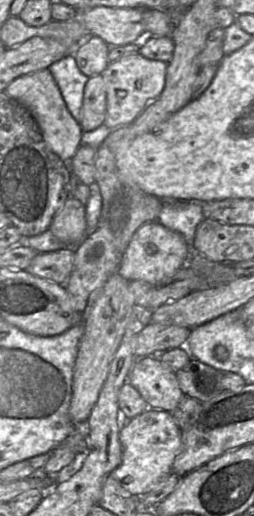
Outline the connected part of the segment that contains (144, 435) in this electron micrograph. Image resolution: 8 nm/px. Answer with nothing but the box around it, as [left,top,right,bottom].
[110,408,182,498]

